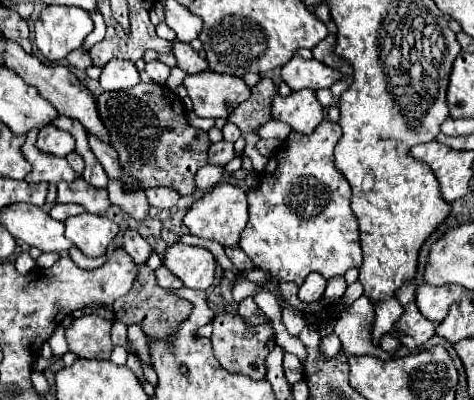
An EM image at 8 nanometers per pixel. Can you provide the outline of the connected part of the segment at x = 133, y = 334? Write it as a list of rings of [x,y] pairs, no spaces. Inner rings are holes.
[[[133,324],[127,327],[128,338],[132,341],[136,349],[139,359],[152,367],[152,362],[149,353],[149,346],[145,334],[139,325]]]

